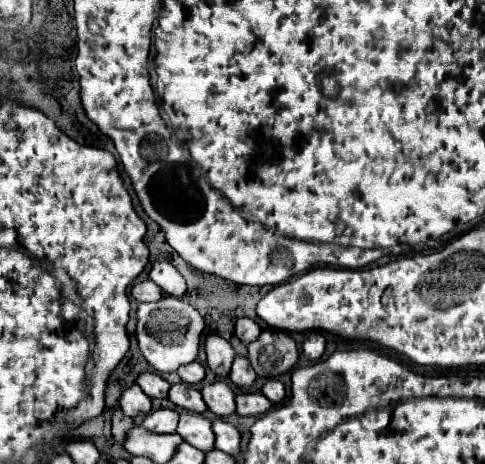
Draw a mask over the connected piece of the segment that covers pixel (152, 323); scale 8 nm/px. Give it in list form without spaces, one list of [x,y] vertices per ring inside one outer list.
[[[163,295],[155,303],[139,303],[137,307],[137,343],[143,357],[157,373],[171,373],[177,367],[195,361],[199,353],[201,333],[205,329],[205,321],[199,311],[187,301],[171,295]]]

